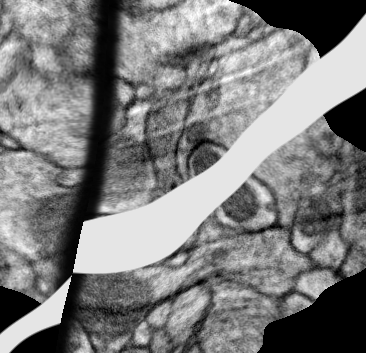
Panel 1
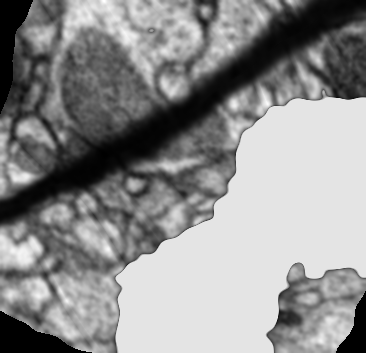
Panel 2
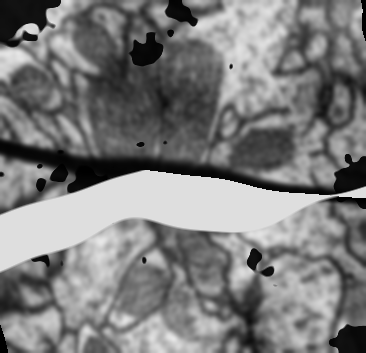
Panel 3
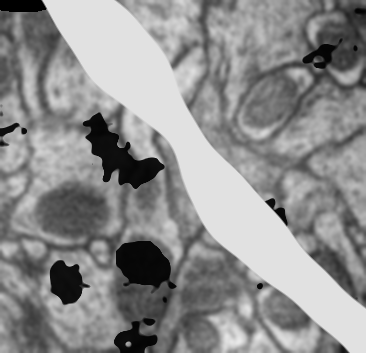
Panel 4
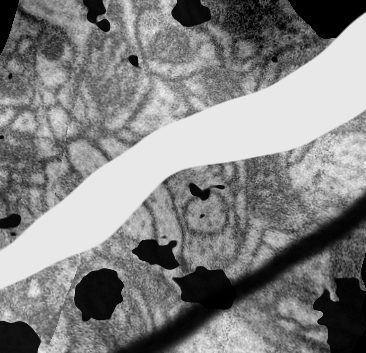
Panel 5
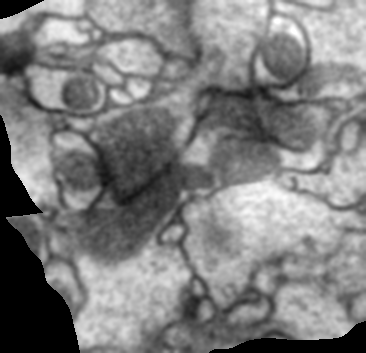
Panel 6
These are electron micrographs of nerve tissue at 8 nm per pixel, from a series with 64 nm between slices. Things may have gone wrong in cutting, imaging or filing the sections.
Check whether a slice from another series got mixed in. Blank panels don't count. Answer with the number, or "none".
5

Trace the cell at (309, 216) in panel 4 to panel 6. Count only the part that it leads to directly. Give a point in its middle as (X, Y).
(176, 67)

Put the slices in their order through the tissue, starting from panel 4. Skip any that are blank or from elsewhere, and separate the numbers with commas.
4, 3, 6, 1, 2

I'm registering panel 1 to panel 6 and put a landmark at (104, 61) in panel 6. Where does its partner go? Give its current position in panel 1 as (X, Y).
(169, 347)

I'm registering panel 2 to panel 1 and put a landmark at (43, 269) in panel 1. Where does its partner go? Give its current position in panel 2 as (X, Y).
(56, 65)

